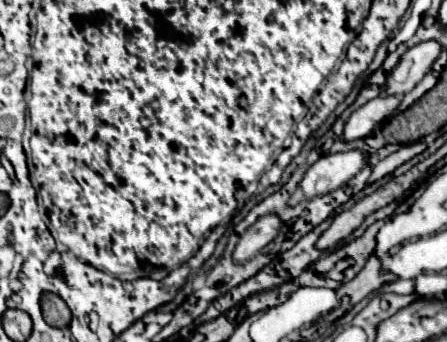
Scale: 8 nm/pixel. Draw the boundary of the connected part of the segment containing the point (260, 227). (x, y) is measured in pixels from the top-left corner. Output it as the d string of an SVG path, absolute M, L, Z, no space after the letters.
M262 216L254 226L250 226L242 236L240 242L234 248L234 262L246 262L252 260L268 242L274 240L274 236L278 234L280 228L280 220L278 216Z

